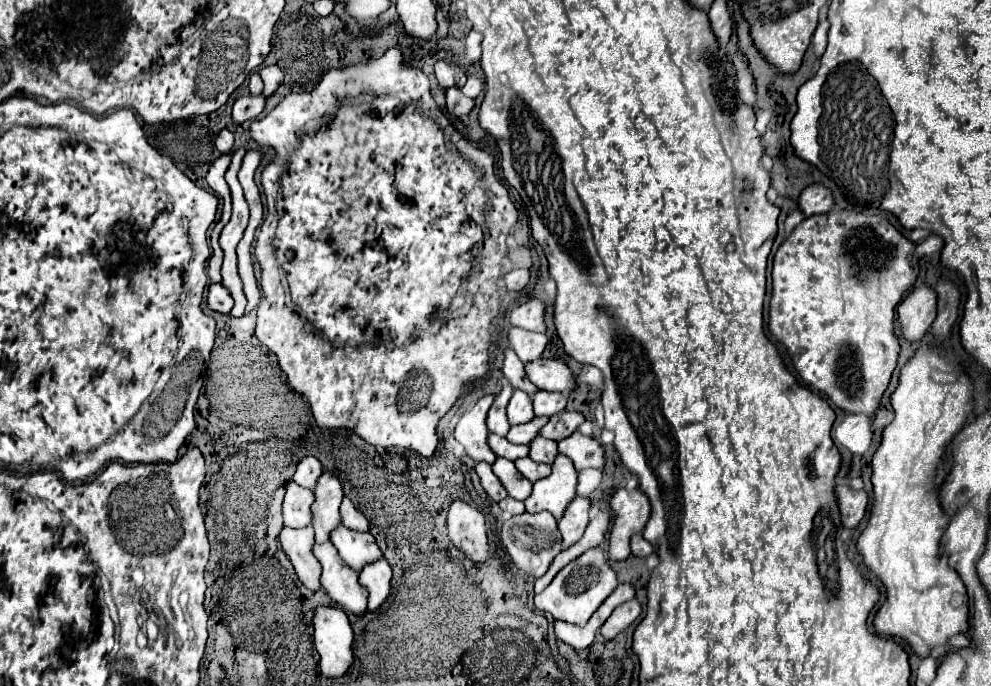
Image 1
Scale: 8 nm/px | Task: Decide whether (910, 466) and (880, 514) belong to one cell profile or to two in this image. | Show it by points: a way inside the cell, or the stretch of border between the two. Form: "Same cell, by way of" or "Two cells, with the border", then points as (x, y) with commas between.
Same cell, by way of (890, 489)

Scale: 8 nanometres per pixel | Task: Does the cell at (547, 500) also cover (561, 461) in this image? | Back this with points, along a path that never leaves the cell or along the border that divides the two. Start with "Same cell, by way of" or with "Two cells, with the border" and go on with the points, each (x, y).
Same cell, by way of (559, 483)

